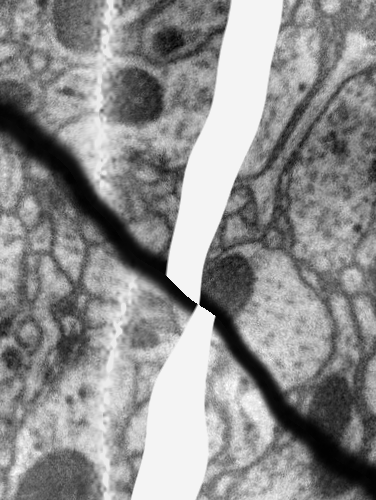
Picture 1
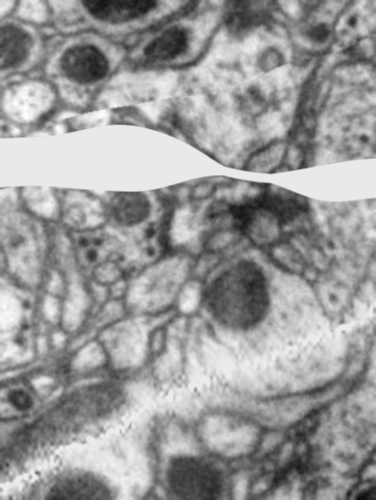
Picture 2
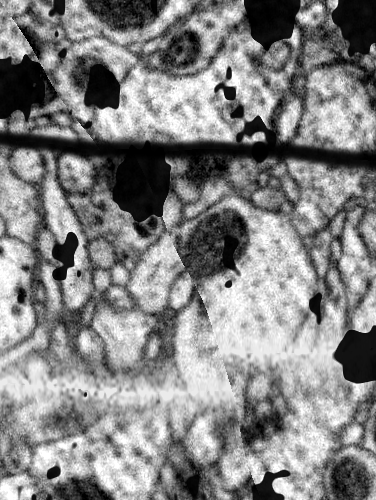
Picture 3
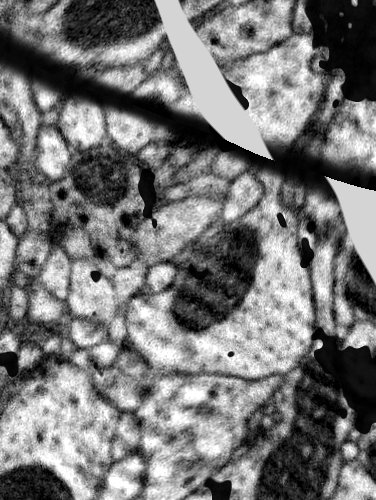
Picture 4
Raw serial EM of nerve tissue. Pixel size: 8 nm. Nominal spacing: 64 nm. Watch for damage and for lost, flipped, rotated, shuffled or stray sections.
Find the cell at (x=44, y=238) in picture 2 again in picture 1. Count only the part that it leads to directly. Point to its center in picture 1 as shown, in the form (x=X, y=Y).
(x=13, y=178)

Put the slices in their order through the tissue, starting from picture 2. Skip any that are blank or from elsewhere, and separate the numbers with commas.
2, 3, 1, 4

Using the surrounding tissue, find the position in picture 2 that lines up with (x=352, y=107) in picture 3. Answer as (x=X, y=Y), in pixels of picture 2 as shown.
(x=373, y=100)

